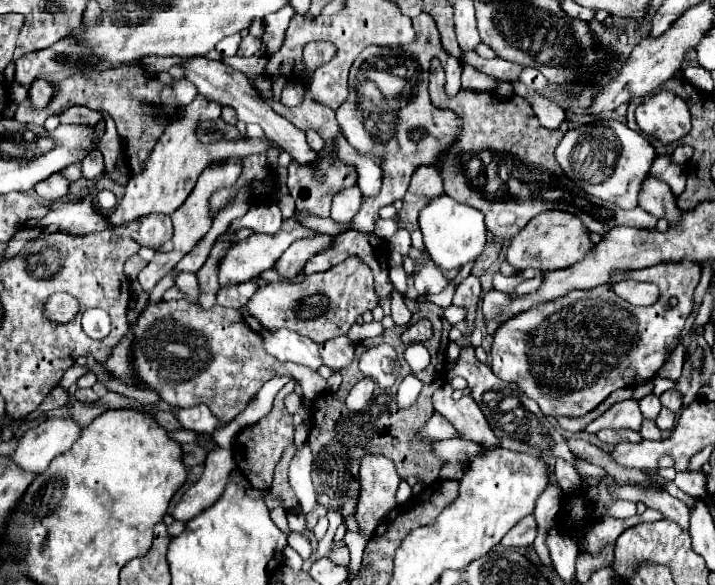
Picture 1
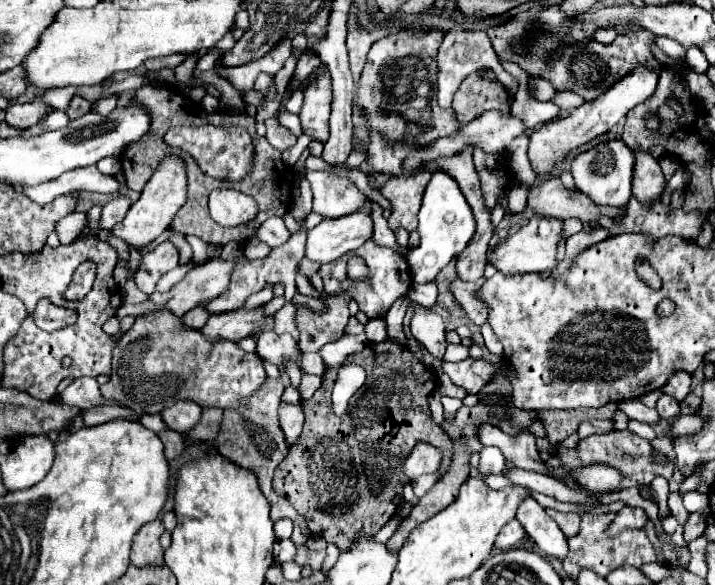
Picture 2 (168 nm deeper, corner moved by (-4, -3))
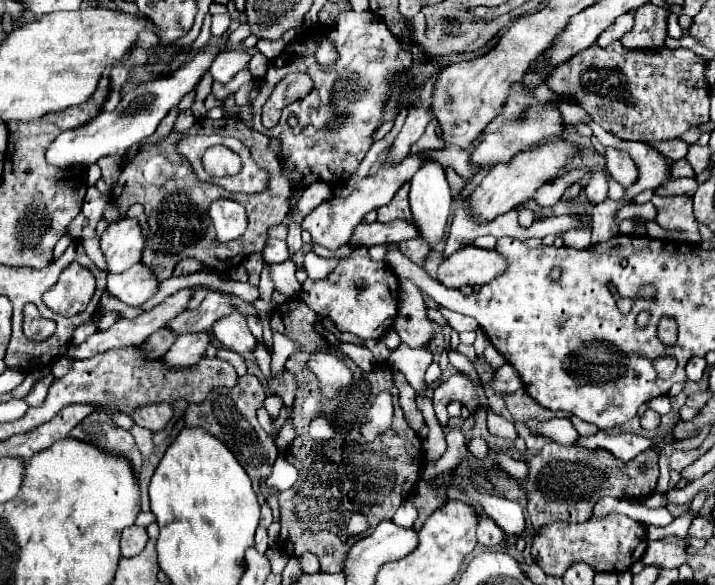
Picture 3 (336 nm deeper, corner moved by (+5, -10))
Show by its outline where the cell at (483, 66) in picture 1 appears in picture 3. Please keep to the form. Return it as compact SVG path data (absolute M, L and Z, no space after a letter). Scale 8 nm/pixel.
M545 101L543 104L553 104L554 106L557 106L561 115L563 115L563 121L565 121L567 125L577 125L577 123L591 121L591 119L589 119L589 115L587 115L581 107L577 107L577 105L570 105L567 101Z

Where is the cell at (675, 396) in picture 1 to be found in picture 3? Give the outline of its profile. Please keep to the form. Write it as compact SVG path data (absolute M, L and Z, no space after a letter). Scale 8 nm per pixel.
M647 409L643 415L641 415L641 427L647 429L647 431L655 431L657 427L661 425L661 415L653 409Z

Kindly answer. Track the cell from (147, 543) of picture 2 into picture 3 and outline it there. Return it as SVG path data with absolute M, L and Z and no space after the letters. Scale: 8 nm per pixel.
M127 527L123 529L123 535L121 535L121 555L123 557L133 557L133 555L139 555L147 543L147 531L143 527Z

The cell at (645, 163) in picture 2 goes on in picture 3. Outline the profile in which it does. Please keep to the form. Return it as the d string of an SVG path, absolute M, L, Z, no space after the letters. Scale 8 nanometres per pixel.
M607 149L605 161L607 161L611 177L619 185L623 185L625 189L629 189L629 187L633 187L637 183L639 169L637 169L637 165L633 163L633 159L627 153L623 153L619 149Z

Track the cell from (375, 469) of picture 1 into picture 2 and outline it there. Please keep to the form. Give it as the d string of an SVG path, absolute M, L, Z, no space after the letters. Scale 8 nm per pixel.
M418 442L410 456L404 460L404 474L408 478L418 478L422 474L432 474L442 462L442 450L426 442Z

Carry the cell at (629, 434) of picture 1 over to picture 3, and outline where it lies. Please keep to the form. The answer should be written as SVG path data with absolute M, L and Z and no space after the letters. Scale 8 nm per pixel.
M547 441L547 445L527 461L529 477L521 481L529 495L527 515L533 525L545 521L581 523L591 517L591 509L601 497L611 495L617 499L637 499L651 495L659 479L657 461L659 455L655 451L645 451L627 463L605 449L561 447Z

